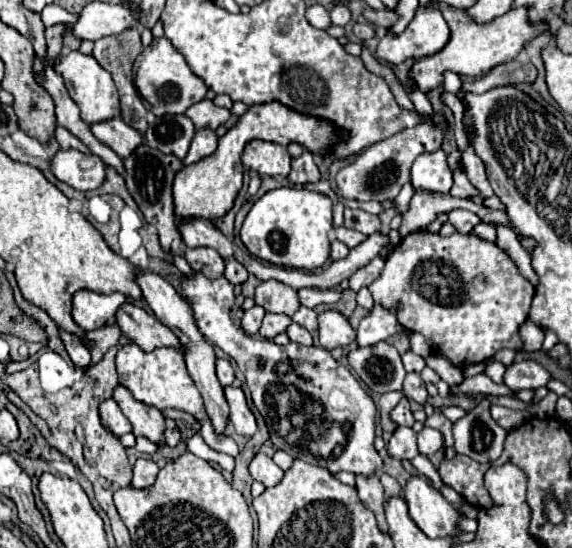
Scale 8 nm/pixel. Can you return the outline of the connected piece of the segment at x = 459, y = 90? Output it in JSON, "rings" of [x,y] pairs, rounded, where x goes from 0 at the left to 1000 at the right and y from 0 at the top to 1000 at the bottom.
{"rings":[[[778,131],[778,164],[781,168],[792,168],[792,172],[799,172],[806,182],[813,182],[813,164],[809,164],[809,157],[806,157],[806,142],[795,135],[795,131]]]}

